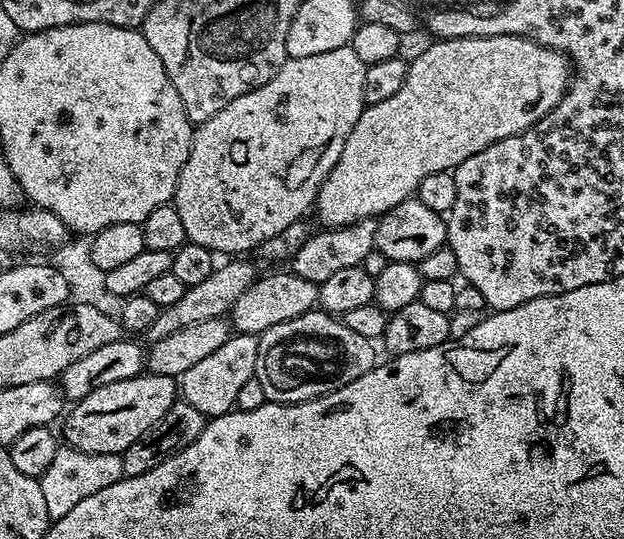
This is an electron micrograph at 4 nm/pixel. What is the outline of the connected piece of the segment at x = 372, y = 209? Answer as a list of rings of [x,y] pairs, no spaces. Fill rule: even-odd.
[[[504,34],[486,38],[443,38],[430,41],[430,46],[409,62],[409,75],[403,88],[388,100],[366,105],[355,120],[335,168],[323,180],[315,203],[316,221],[322,227],[350,226],[365,218],[378,219],[395,204],[414,197],[419,184],[431,172],[456,170],[467,156],[483,152],[507,136],[531,128],[559,104],[571,81],[571,63],[559,50],[532,42],[530,38]]]

